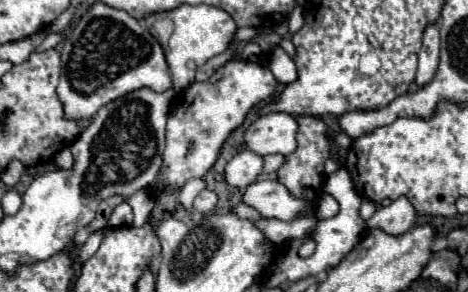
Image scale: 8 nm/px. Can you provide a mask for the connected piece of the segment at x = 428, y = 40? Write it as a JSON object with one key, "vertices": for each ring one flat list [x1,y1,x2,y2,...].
{"vertices":[[439,22,427,24,423,32,423,46,419,52,419,70,417,70,417,84,427,84,433,74,437,72,439,64]]}

